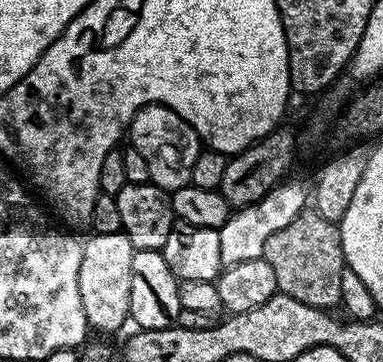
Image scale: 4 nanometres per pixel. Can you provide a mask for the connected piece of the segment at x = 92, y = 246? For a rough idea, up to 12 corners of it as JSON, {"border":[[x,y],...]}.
{"border":[[123,231],[83,240],[78,293],[93,332],[130,319],[136,248]]}

